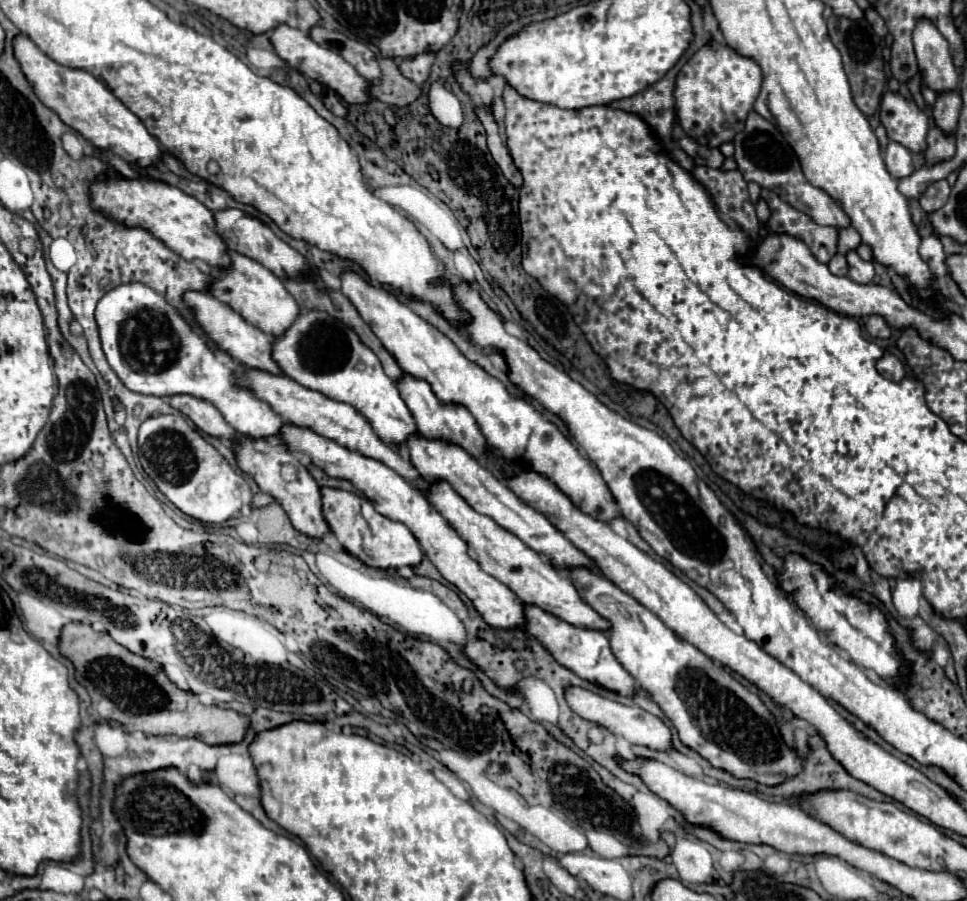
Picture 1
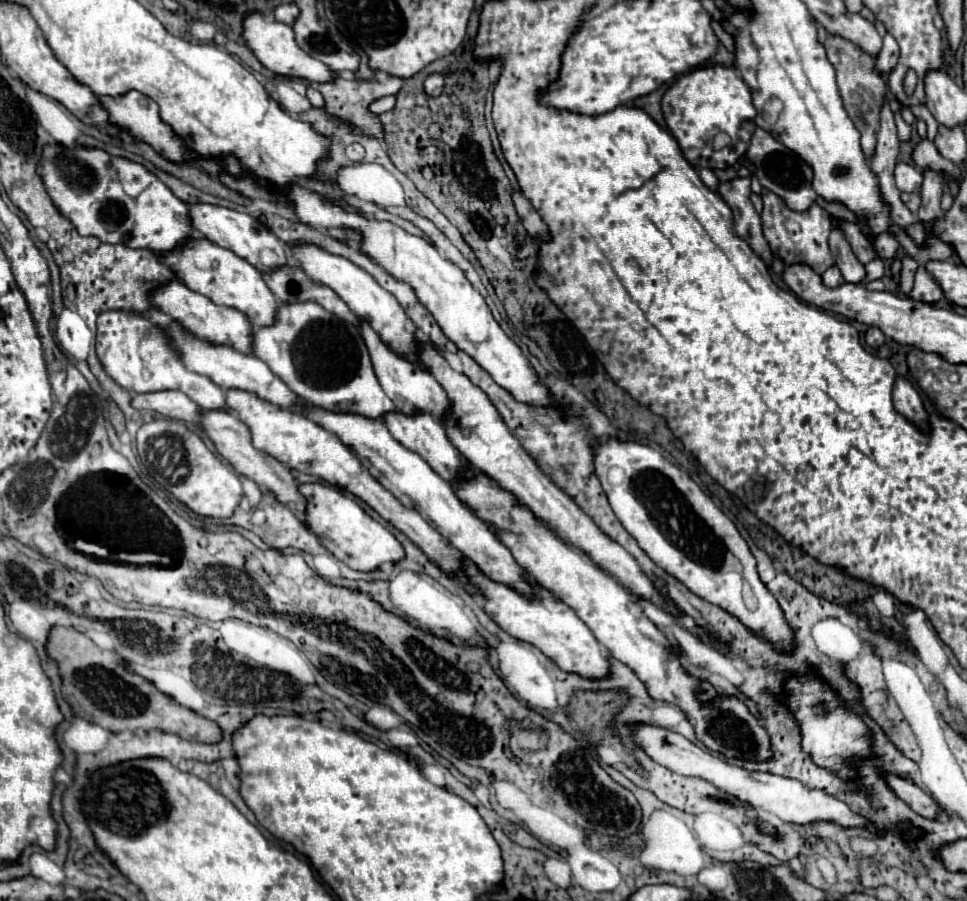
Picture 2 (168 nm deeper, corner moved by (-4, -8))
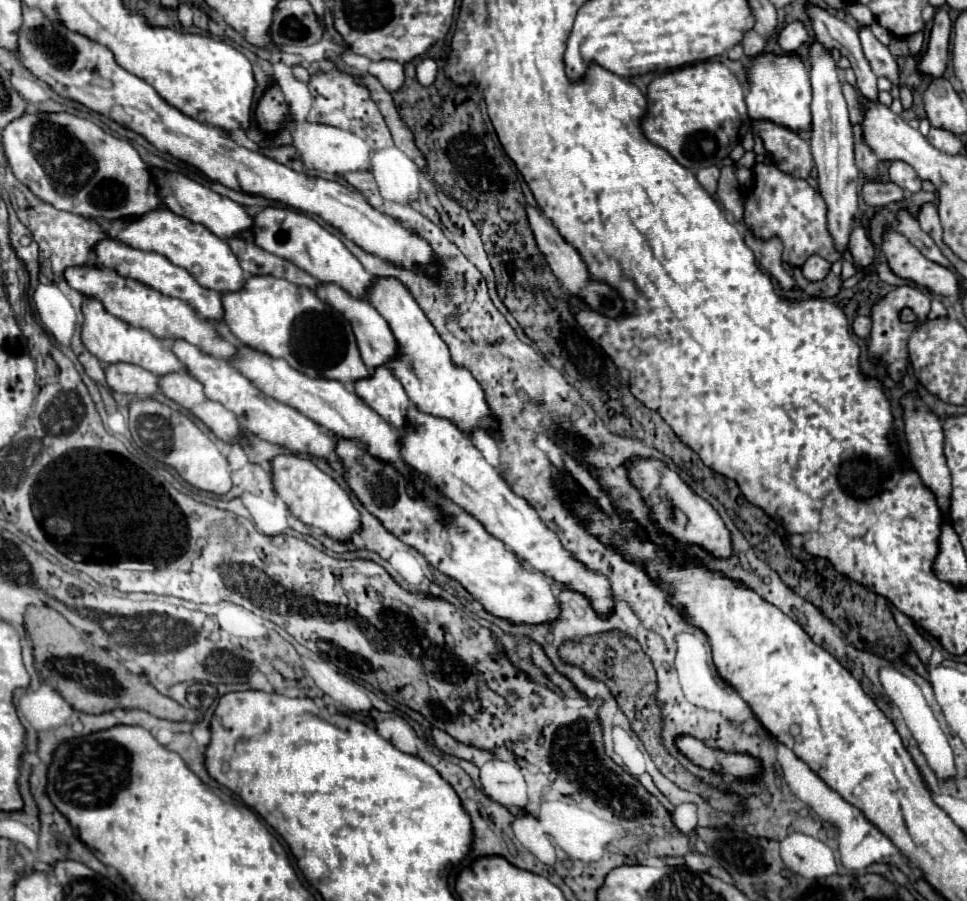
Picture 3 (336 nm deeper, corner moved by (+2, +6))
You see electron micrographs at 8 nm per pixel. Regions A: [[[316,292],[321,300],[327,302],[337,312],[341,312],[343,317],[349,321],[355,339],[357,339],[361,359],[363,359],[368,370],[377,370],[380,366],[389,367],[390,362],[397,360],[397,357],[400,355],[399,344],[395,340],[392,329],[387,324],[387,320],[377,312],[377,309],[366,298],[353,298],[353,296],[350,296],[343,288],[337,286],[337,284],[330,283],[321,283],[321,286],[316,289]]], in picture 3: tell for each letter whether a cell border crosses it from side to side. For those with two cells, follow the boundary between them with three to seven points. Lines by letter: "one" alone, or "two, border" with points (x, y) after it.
A: one

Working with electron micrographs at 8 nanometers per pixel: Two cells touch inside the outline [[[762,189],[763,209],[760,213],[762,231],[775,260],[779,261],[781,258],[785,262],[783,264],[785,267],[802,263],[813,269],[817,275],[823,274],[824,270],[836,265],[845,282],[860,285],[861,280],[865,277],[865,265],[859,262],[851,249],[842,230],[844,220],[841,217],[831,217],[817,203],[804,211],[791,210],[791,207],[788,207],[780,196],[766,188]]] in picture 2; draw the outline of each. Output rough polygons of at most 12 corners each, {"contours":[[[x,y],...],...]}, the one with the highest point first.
{"contours":[[[762,188],[762,231],[775,260],[817,275],[835,265],[831,215],[791,210]],[[832,217],[828,246],[845,282],[860,285],[865,265],[859,262]]]}

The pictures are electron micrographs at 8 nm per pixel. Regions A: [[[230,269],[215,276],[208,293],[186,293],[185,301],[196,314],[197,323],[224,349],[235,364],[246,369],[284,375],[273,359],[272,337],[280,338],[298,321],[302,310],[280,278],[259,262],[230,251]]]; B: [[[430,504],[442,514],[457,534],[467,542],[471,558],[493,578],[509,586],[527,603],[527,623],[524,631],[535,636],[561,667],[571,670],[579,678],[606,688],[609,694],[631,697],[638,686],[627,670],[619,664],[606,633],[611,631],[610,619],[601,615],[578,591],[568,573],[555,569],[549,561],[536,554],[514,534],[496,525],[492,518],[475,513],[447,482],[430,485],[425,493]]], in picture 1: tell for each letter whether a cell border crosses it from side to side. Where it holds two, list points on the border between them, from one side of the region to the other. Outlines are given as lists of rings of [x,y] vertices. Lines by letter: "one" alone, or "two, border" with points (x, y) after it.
A: two, border (208, 292), (230, 305), (244, 319), (272, 336)
B: two, border (527, 605), (536, 605), (577, 628), (594, 629), (597, 632), (605, 633)

